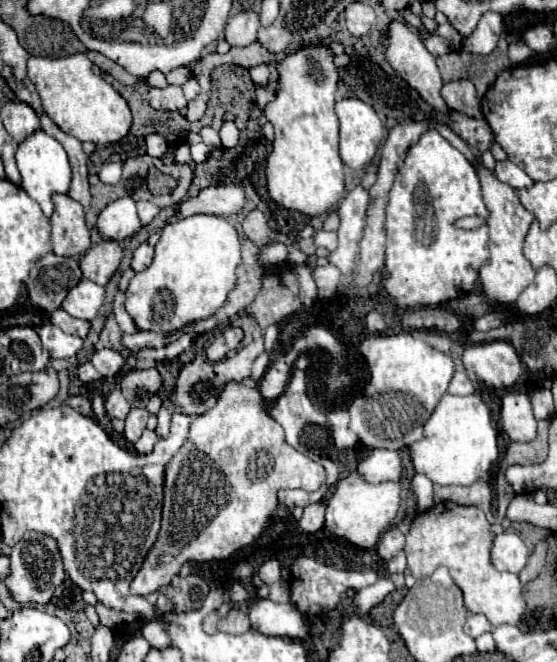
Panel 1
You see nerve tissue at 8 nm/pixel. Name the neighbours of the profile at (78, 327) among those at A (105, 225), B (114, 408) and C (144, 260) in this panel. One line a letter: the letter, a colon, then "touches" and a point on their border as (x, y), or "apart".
A: apart
B: apart
C: apart

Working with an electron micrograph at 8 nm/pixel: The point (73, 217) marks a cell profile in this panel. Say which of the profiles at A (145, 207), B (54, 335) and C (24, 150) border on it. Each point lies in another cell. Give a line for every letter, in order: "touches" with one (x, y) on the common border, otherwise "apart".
A: apart
B: apart
C: touches (53, 202)

